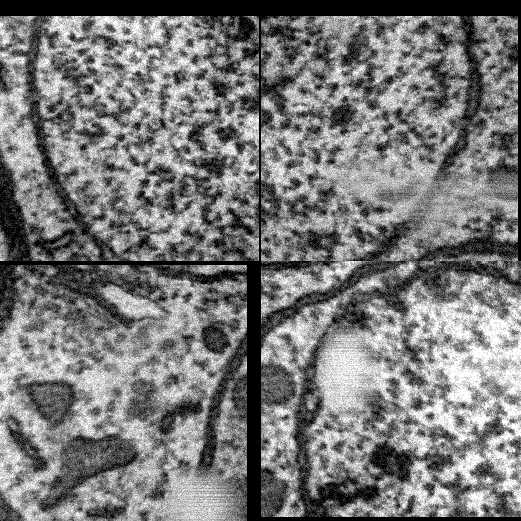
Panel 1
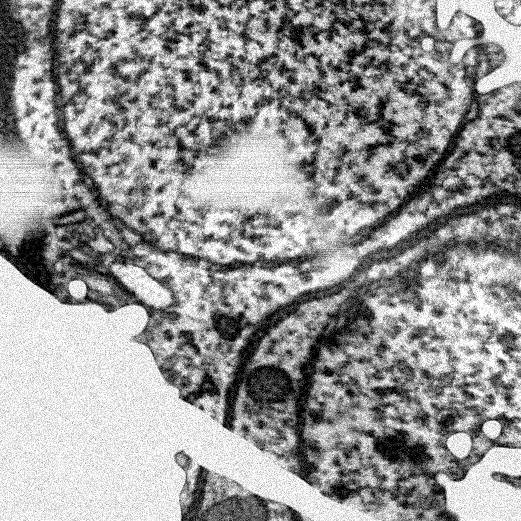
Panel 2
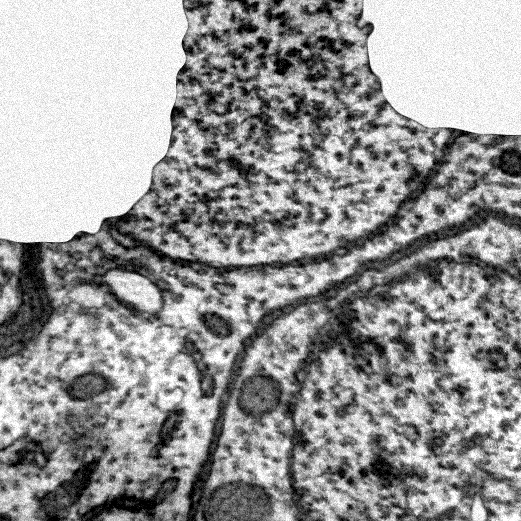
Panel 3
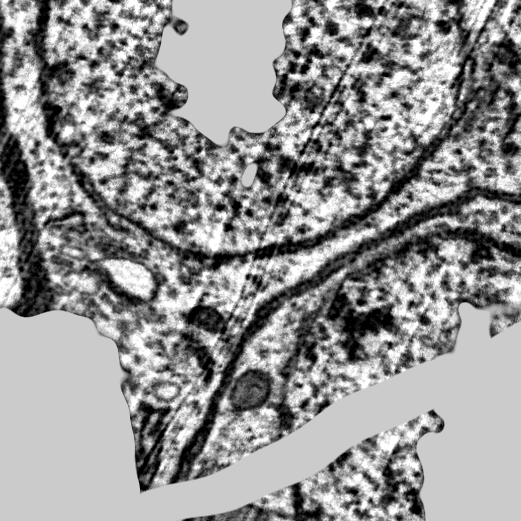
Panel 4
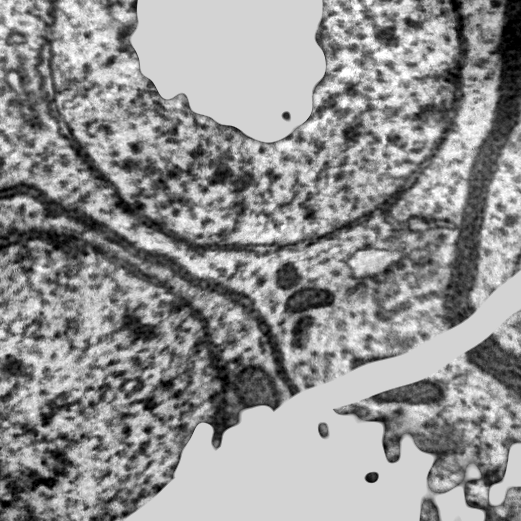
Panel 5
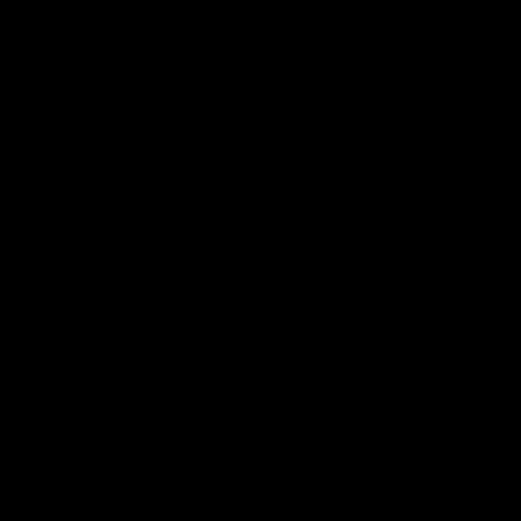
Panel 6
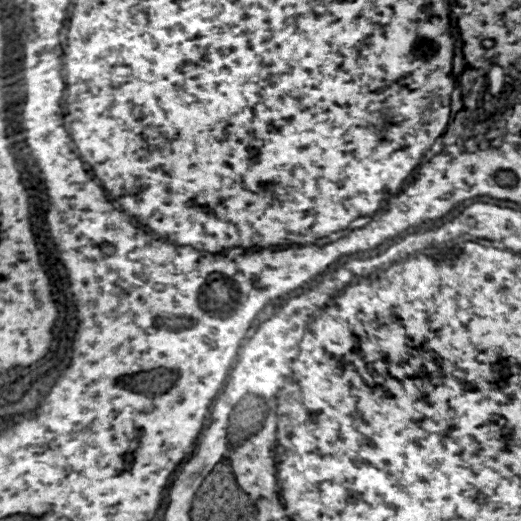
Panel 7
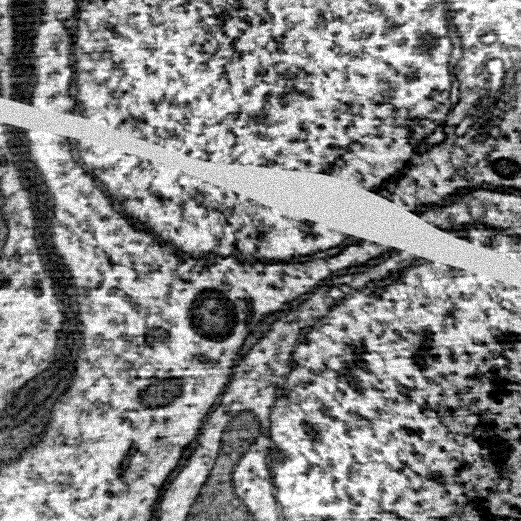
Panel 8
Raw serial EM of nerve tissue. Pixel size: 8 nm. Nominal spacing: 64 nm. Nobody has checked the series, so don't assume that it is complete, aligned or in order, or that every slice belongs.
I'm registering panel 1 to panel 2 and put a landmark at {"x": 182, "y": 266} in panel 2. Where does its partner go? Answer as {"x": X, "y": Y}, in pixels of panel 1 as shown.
{"x": 164, "y": 276}

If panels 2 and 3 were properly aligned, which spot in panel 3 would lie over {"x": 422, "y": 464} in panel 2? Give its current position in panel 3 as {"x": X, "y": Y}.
{"x": 411, "y": 483}

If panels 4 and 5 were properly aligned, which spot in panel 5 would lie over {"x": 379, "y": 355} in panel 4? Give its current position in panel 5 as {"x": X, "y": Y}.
{"x": 122, "y": 363}

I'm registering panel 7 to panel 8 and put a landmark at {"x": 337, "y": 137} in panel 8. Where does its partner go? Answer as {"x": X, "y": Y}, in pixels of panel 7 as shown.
{"x": 331, "y": 154}

